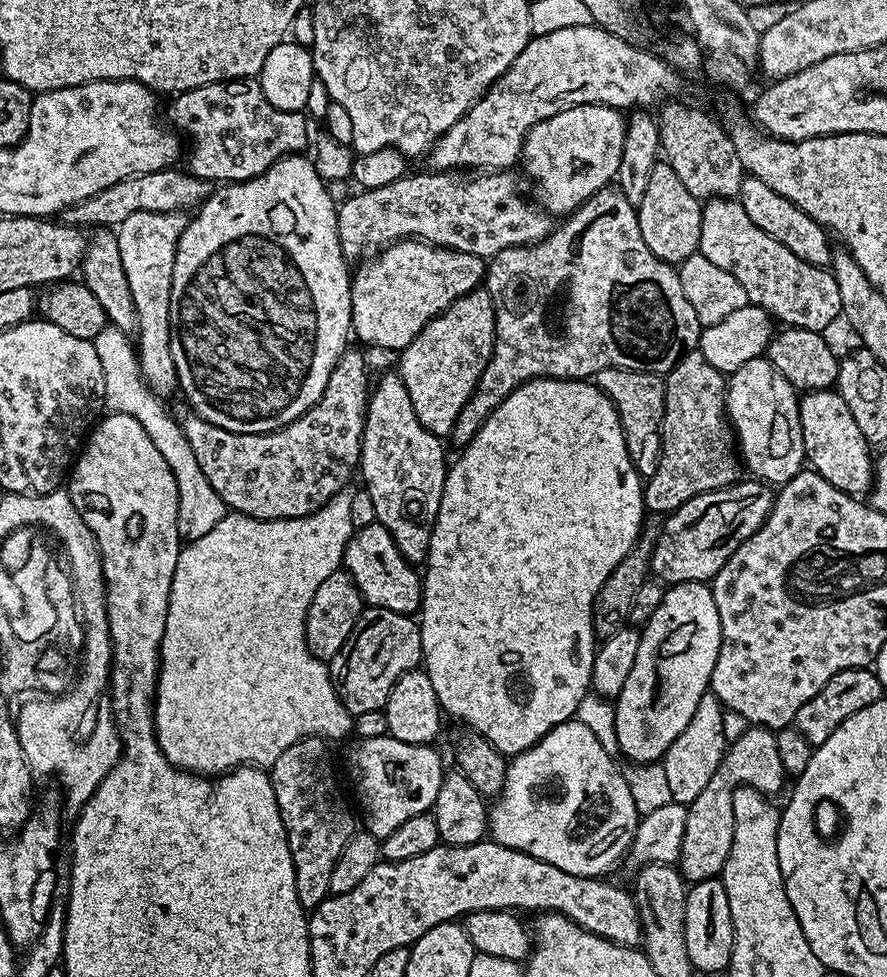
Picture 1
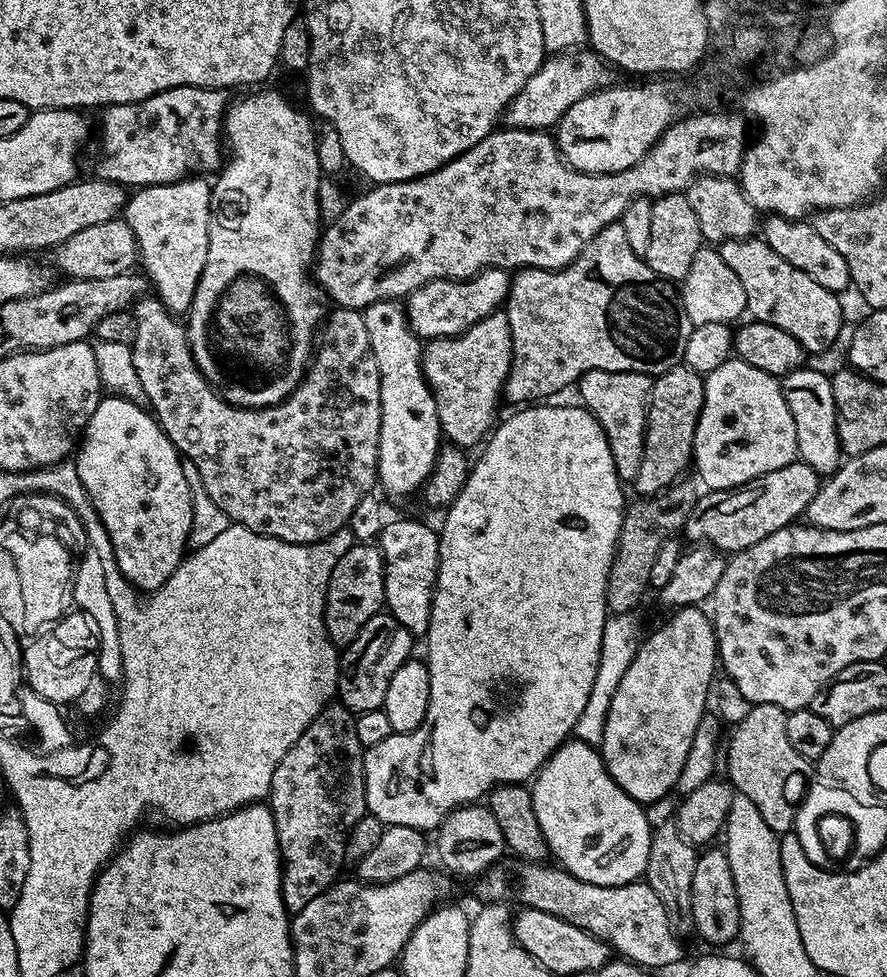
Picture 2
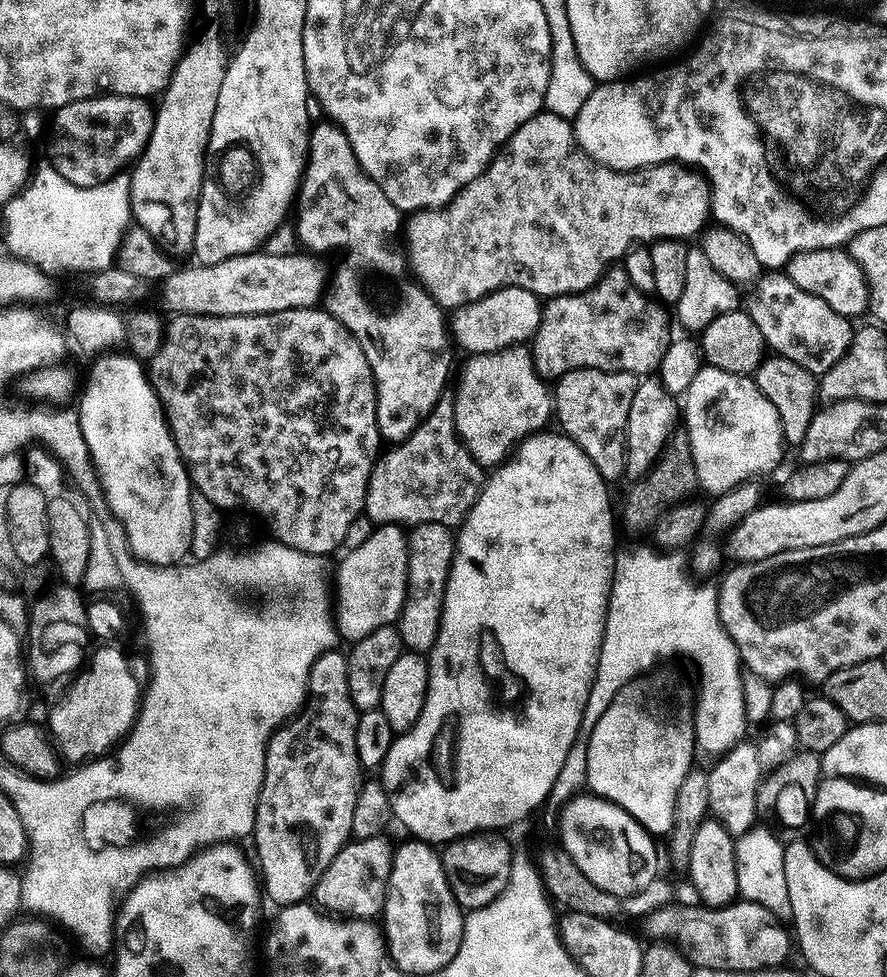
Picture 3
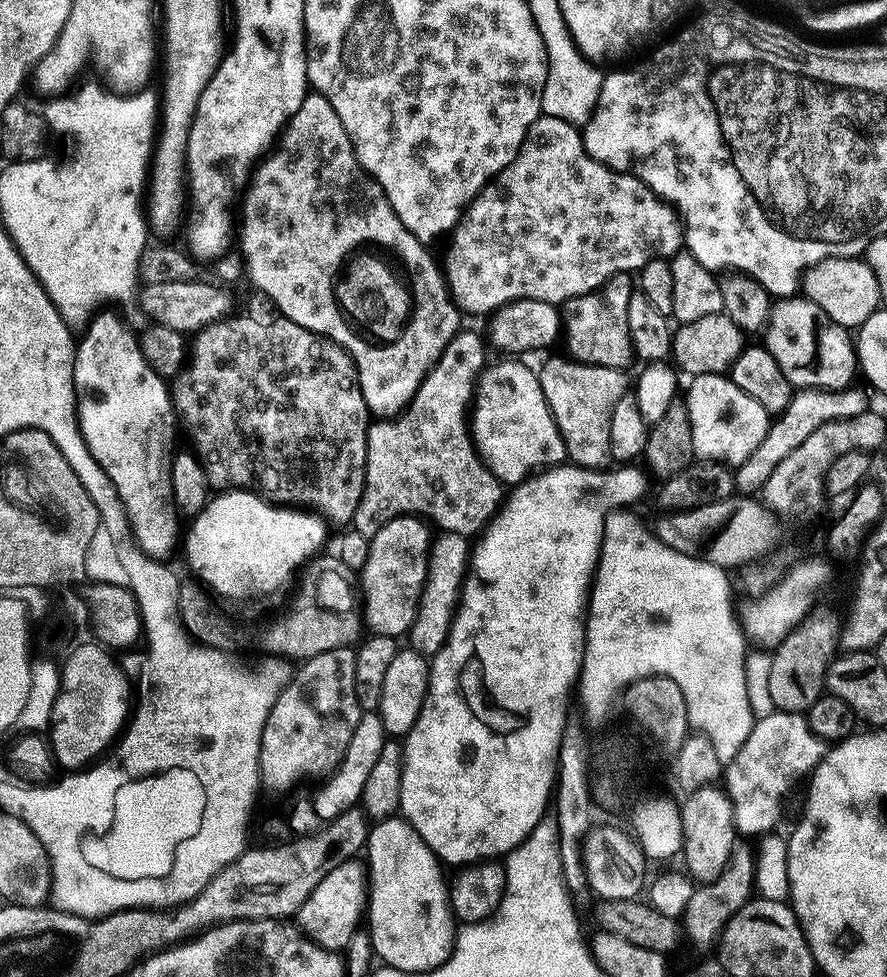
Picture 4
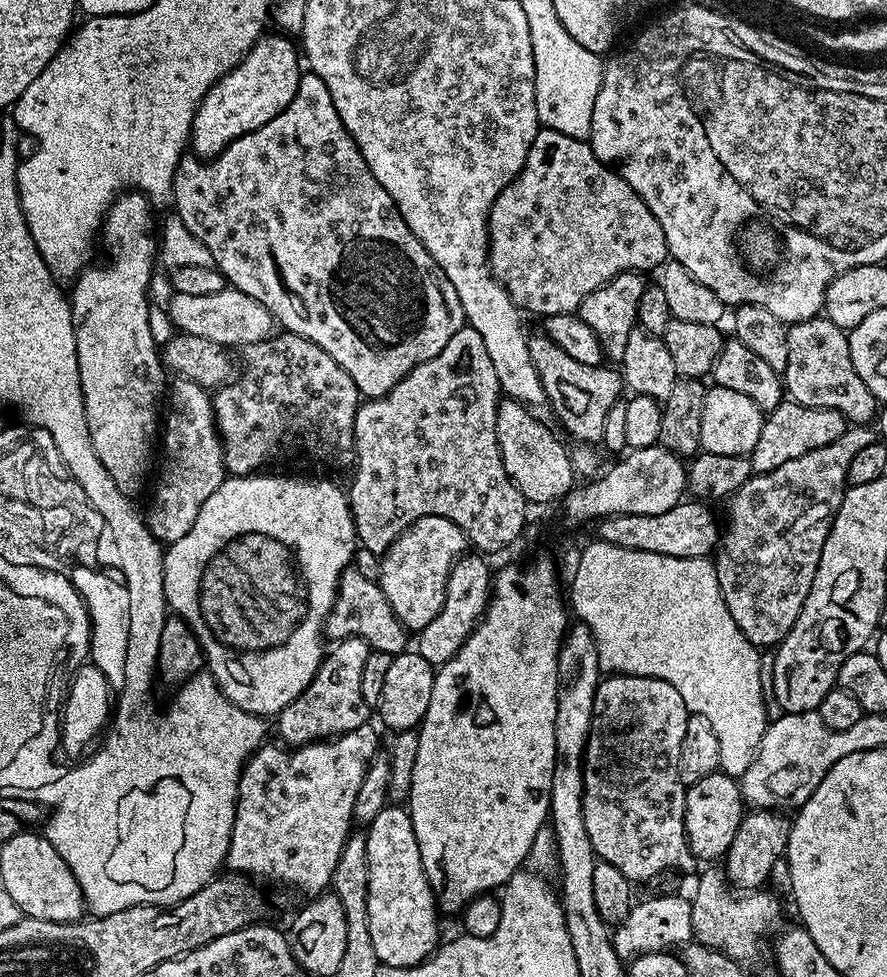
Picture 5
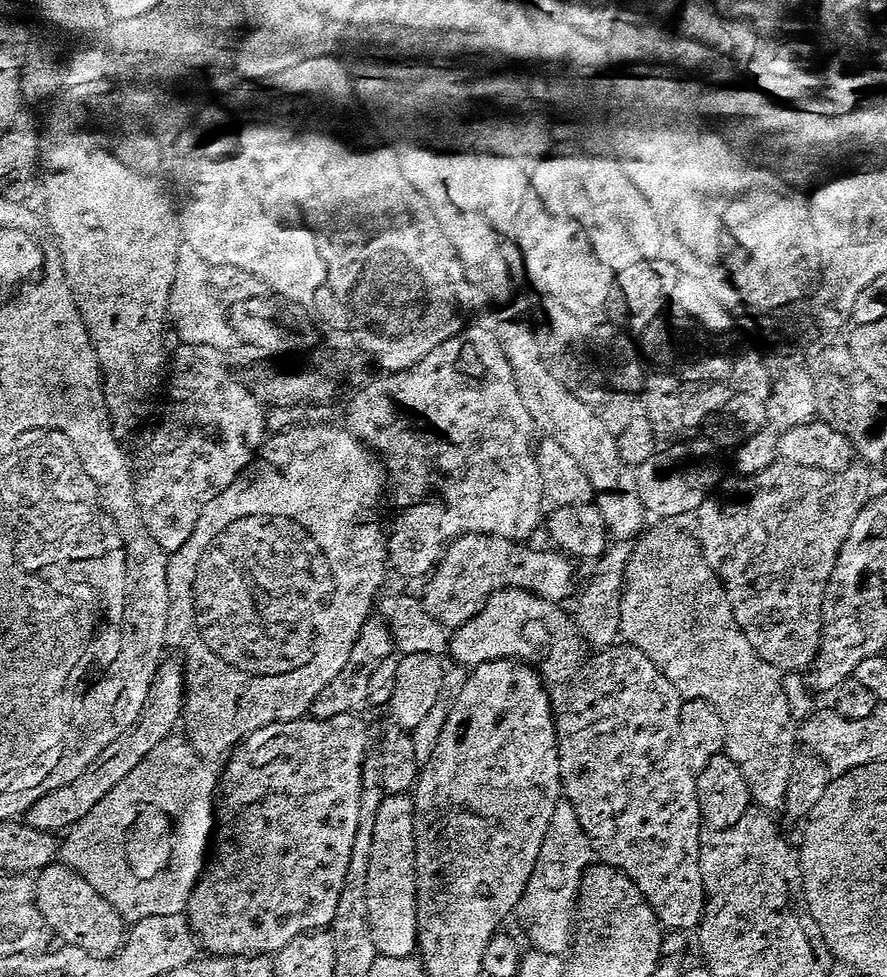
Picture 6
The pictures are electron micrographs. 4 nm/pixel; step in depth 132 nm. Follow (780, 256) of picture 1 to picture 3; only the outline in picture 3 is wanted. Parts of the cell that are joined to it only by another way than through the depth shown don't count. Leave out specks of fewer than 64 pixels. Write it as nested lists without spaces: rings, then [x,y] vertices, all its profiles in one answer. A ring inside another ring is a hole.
[[[768,270],[751,285],[752,293],[746,296],[746,311],[762,332],[767,347],[775,355],[790,358],[811,372],[822,374],[830,370],[846,354],[852,341],[854,324],[849,317],[830,310],[822,298],[806,294],[802,286],[794,286],[780,270]]]

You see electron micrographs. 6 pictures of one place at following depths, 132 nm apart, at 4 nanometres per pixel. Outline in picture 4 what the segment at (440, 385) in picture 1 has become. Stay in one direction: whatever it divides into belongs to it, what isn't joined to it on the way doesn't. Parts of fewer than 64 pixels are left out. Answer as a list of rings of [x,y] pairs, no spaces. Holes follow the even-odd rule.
[[[500,358],[497,364],[489,363],[480,373],[476,382],[474,399],[470,405],[470,431],[472,443],[480,453],[480,461],[487,466],[501,485],[515,486],[525,480],[535,470],[543,466],[555,466],[565,459],[564,439],[556,428],[550,406],[546,402],[546,394],[540,385],[540,377],[516,358]]]

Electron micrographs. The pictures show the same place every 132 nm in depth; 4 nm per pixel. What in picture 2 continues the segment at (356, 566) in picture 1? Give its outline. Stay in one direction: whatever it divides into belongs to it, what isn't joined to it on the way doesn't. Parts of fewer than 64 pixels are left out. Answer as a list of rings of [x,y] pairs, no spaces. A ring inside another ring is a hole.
[[[389,519],[384,525],[384,529],[378,537],[378,547],[384,554],[384,602],[387,611],[393,616],[404,620],[402,626],[406,626],[409,632],[411,628],[424,626],[424,620],[430,622],[432,613],[432,603],[428,601],[428,588],[436,590],[436,571],[440,569],[440,538],[435,527],[431,528],[428,524],[423,524],[420,520],[392,520]]]

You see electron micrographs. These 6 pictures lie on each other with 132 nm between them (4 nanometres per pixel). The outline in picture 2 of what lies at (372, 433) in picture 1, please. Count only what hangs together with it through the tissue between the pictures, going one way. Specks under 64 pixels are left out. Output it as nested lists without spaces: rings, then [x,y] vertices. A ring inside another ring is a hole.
[[[379,300],[363,309],[366,334],[370,334],[370,346],[374,350],[374,362],[378,362],[380,375],[380,433],[378,434],[378,462],[376,479],[384,487],[383,495],[412,496],[421,491],[428,476],[434,470],[442,447],[442,433],[438,422],[438,410],[434,406],[432,390],[424,380],[422,363],[422,340],[408,325],[403,307],[396,300]]]

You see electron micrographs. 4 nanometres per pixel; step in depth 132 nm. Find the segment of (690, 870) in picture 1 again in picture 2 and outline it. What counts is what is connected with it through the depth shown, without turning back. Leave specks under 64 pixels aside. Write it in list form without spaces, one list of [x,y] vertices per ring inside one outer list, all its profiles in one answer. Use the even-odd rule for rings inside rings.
[[[769,703],[753,705],[750,713],[731,729],[732,734],[724,750],[729,783],[737,791],[754,792],[767,824],[780,834],[787,833],[793,827],[796,801],[792,794],[801,797],[807,791],[810,782],[808,774],[812,772],[811,761],[798,753],[786,735],[787,717],[788,713],[780,706]]]

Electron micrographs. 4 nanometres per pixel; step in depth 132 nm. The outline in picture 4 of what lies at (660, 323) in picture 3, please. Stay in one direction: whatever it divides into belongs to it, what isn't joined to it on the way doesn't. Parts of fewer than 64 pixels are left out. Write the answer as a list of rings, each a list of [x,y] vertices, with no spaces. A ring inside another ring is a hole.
[[[619,272],[611,276],[607,282],[596,289],[588,292],[585,296],[576,296],[573,300],[566,301],[562,306],[562,344],[568,347],[567,355],[579,364],[597,364],[607,368],[629,367],[628,363],[634,360],[634,349],[632,344],[630,326],[627,324],[627,310],[630,307],[630,298],[634,291],[632,285],[633,277],[626,272]]]

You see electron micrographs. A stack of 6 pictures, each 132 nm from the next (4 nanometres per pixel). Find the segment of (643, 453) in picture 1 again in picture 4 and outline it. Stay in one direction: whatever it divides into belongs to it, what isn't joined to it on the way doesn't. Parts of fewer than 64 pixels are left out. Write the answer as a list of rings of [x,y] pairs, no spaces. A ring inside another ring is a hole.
[[[571,358],[564,360],[548,360],[541,368],[538,368],[540,385],[546,394],[546,402],[552,411],[552,417],[560,437],[564,439],[564,450],[567,459],[578,465],[579,468],[591,468],[593,470],[607,469],[607,464],[613,463],[612,438],[610,436],[611,422],[614,418],[614,408],[622,398],[629,395],[630,380],[628,384],[628,372],[623,368],[607,368],[597,364],[579,364]]]

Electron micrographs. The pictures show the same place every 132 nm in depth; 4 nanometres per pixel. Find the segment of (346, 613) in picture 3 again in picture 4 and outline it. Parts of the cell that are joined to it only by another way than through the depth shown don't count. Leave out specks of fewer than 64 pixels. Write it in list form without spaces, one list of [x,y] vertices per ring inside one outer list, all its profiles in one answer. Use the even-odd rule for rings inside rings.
[[[399,516],[381,524],[379,530],[372,533],[368,542],[370,554],[366,558],[364,567],[358,572],[358,592],[362,597],[362,620],[369,633],[400,638],[409,631],[414,622],[420,595],[423,592],[424,579],[427,578],[430,545],[427,527],[429,528],[429,525],[421,517]]]

